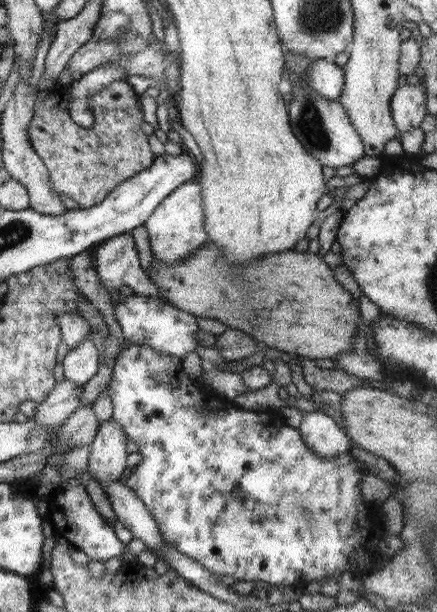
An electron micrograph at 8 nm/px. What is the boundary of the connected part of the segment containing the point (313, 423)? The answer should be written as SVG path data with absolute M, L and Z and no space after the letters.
M318 408L302 415L298 430L309 449L321 457L336 458L352 449L346 431L337 425L333 417Z

